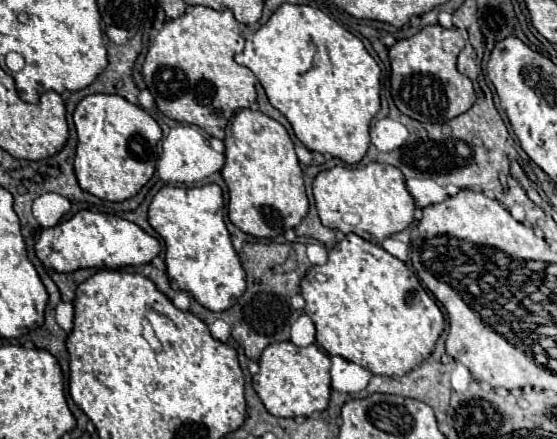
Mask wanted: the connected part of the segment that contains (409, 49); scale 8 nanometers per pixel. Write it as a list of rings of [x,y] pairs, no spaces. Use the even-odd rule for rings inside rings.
[[[424,26],[406,40],[398,40],[388,56],[392,64],[392,98],[398,110],[418,122],[446,122],[464,114],[476,100],[470,78],[458,72],[456,58],[464,48],[464,38],[458,28]]]

